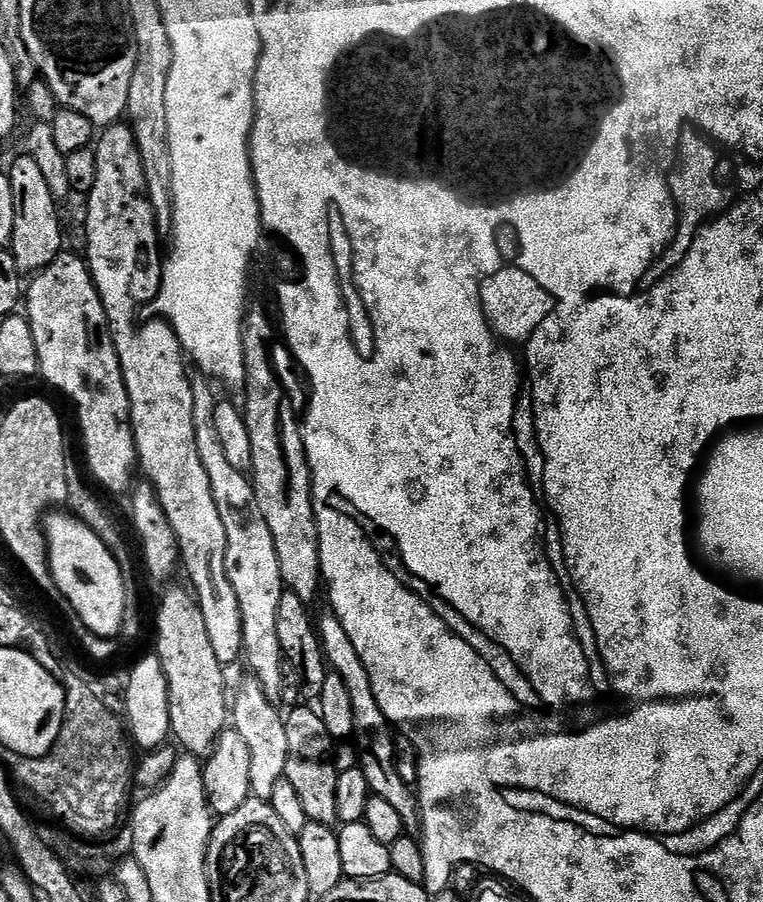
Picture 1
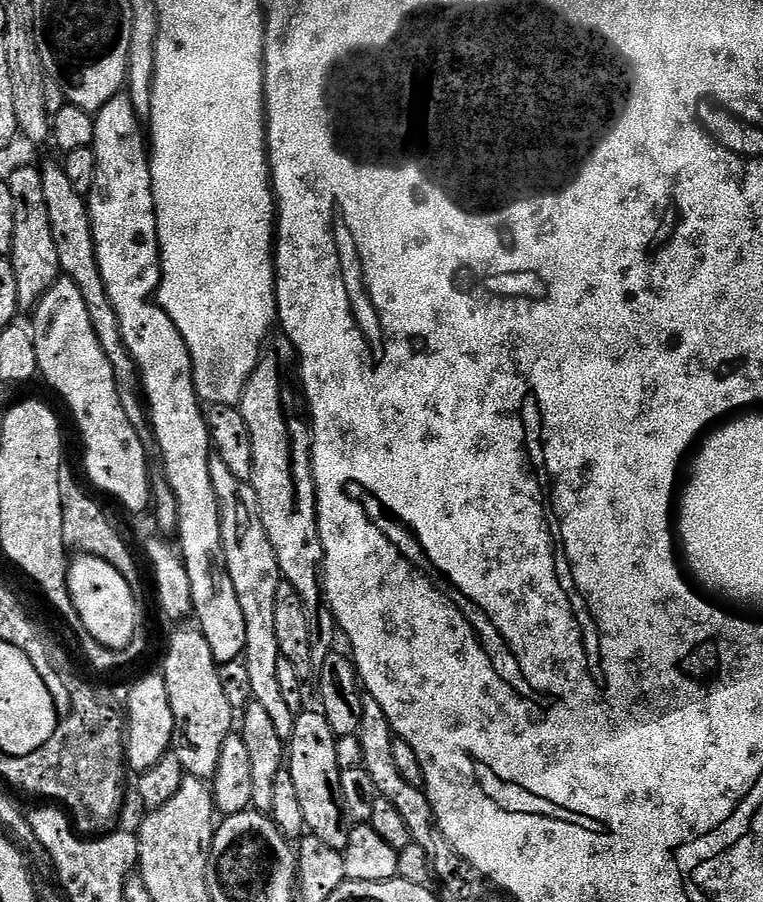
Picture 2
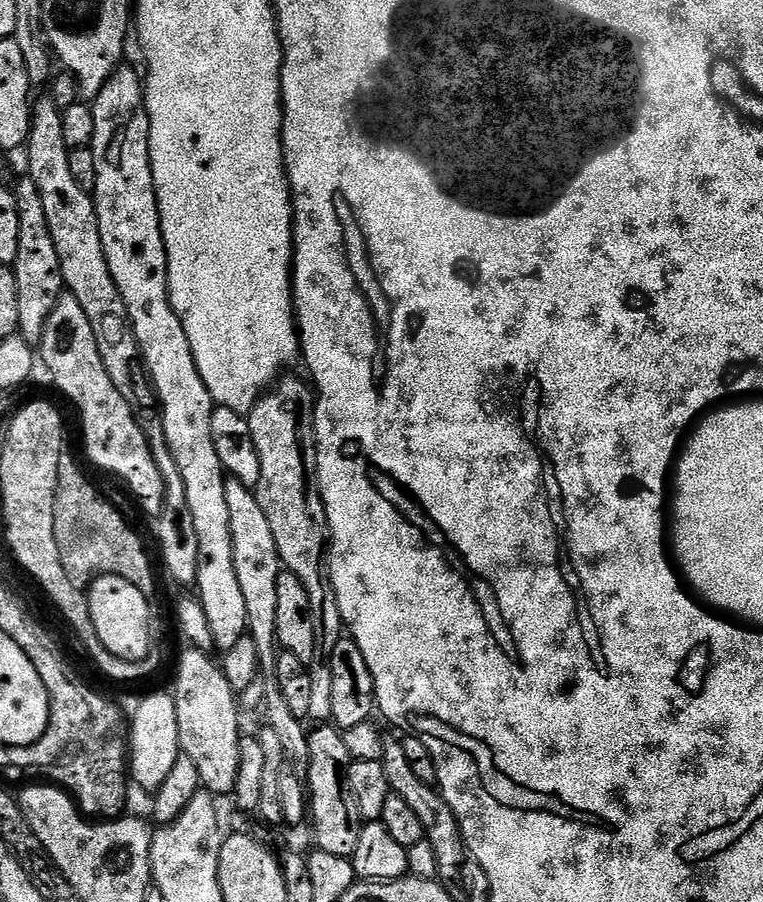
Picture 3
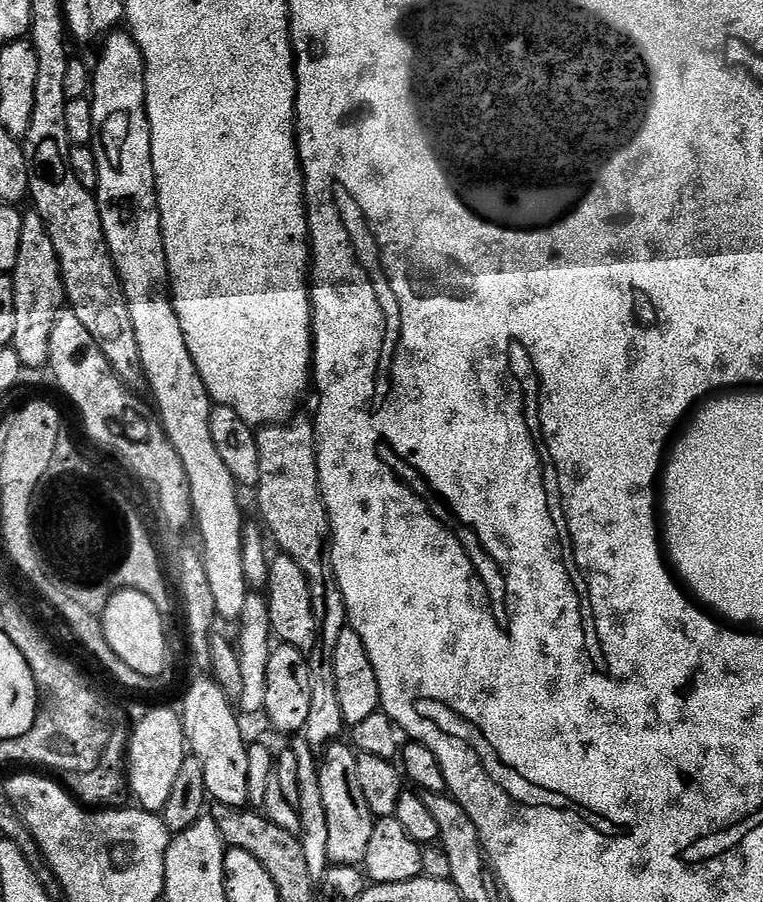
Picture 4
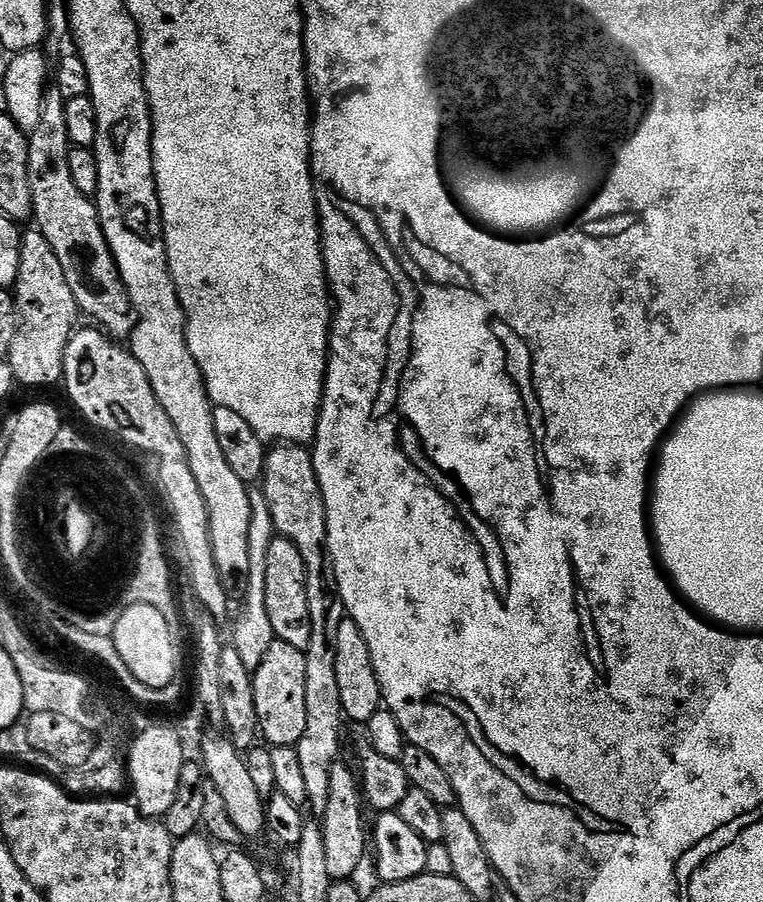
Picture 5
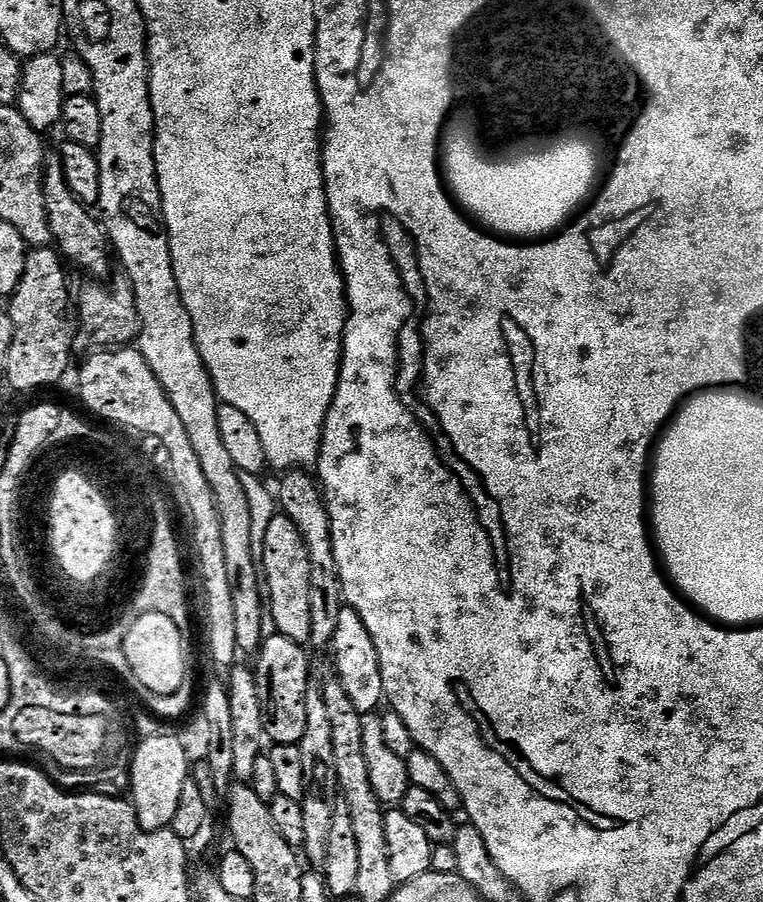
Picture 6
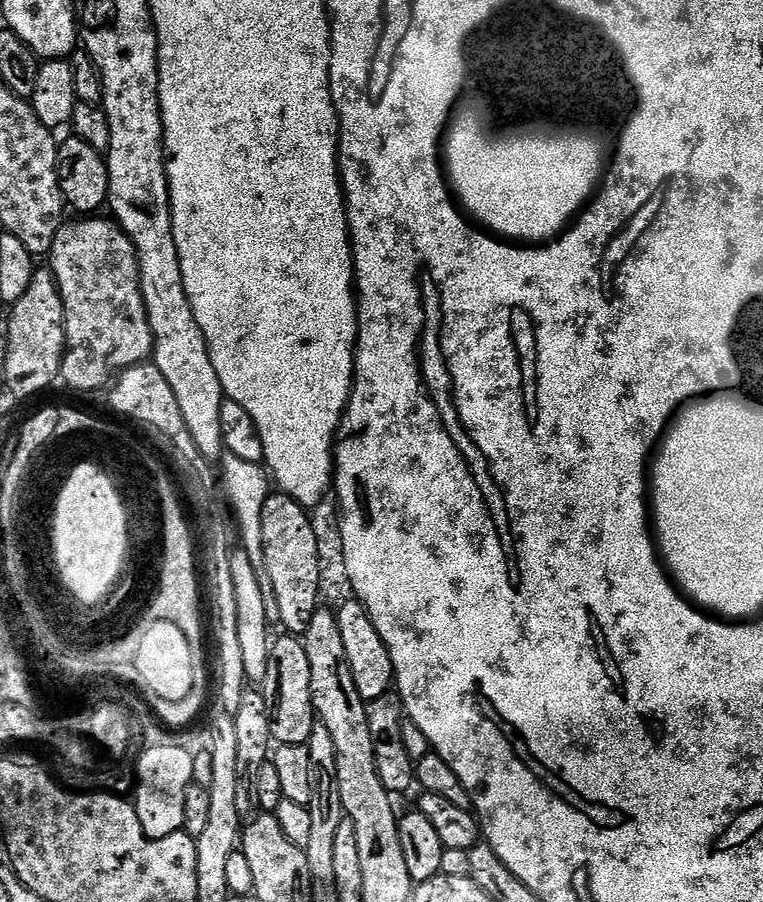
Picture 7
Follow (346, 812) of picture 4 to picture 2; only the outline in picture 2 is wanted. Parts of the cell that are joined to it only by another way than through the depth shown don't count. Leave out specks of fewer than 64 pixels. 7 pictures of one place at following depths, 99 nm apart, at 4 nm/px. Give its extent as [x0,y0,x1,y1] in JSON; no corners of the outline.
[286,710,349,850]

